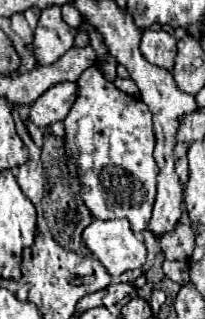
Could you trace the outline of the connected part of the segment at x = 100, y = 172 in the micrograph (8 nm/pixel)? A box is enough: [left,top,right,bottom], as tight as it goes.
[64,67,158,233]

